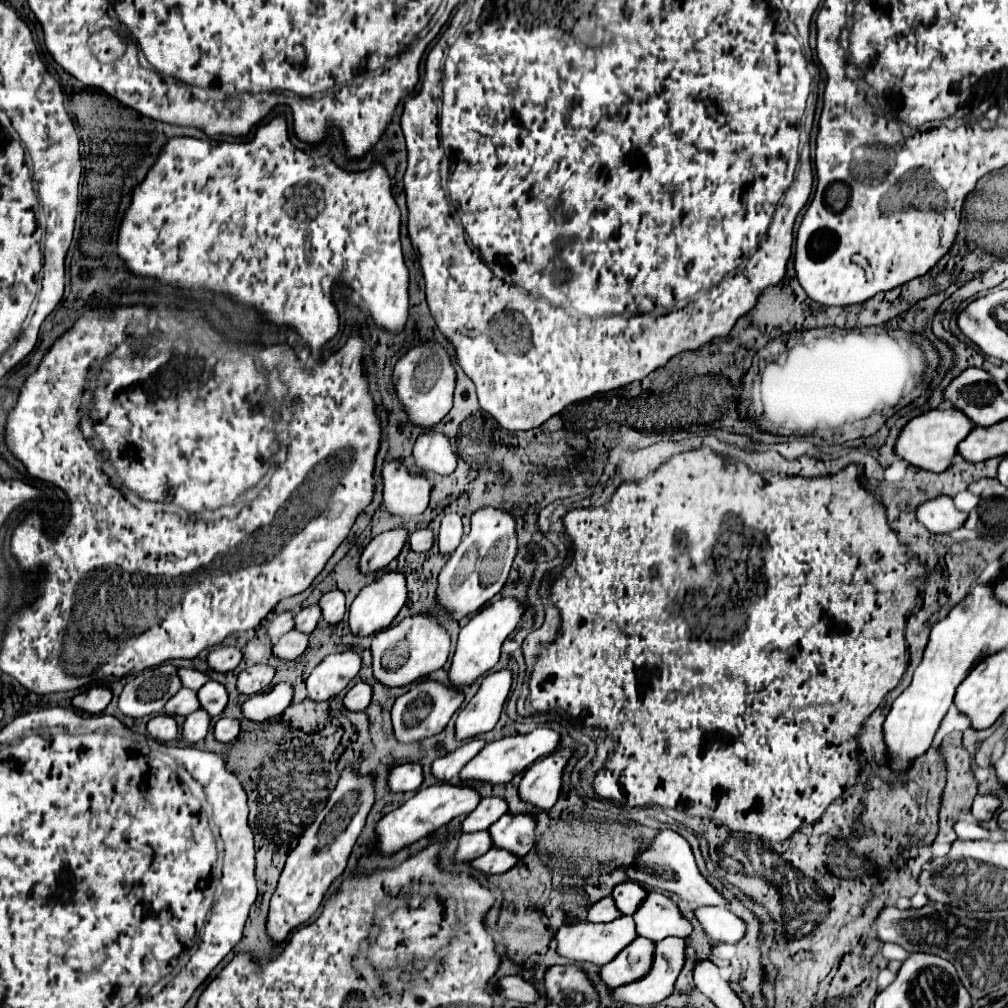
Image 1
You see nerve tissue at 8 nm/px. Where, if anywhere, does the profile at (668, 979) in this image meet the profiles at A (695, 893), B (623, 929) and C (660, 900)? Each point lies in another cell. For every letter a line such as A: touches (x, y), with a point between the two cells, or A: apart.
A: apart
B: apart
C: touches (668, 937)

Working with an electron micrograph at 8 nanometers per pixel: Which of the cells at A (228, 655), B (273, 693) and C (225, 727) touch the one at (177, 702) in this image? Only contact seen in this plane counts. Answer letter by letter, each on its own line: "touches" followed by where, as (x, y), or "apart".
A: apart
B: apart
C: apart

